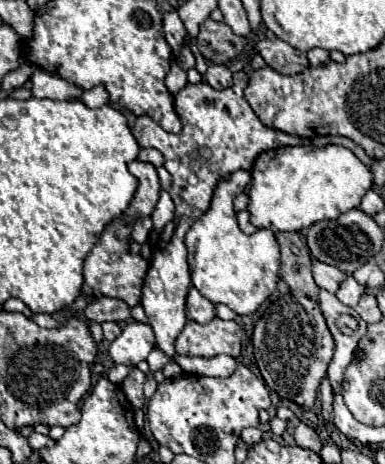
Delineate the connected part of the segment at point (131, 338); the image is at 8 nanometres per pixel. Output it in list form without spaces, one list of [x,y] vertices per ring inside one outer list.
[[[129,323],[123,333],[111,343],[109,347],[109,355],[117,365],[127,365],[133,367],[139,361],[147,359],[149,353],[153,351],[153,329],[149,325],[143,323]]]

